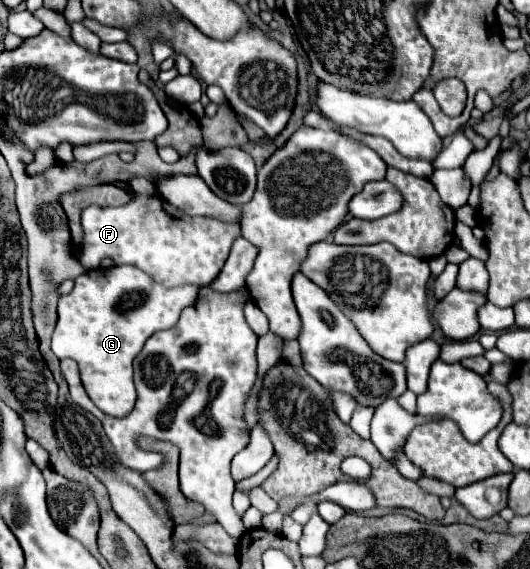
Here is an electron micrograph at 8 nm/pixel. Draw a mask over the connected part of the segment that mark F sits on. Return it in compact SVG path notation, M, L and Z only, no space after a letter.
M114 181L114 185L132 195L130 203L122 207L90 205L82 211L84 239L80 263L88 271L98 269L100 261L108 257L114 261L114 265L136 265L166 287L188 283L204 287L218 277L218 271L222 271L234 239L242 235L240 223L190 217L158 195L142 195L132 191L130 183L126 181Z

